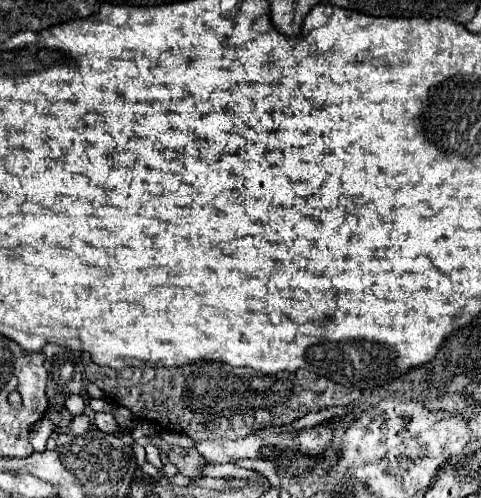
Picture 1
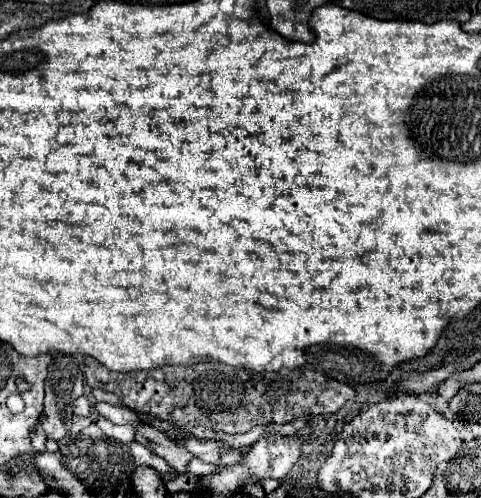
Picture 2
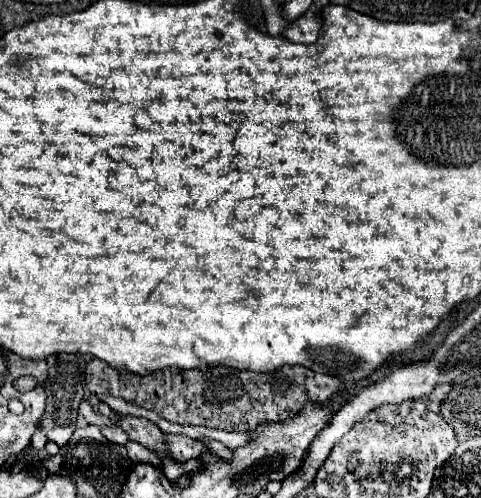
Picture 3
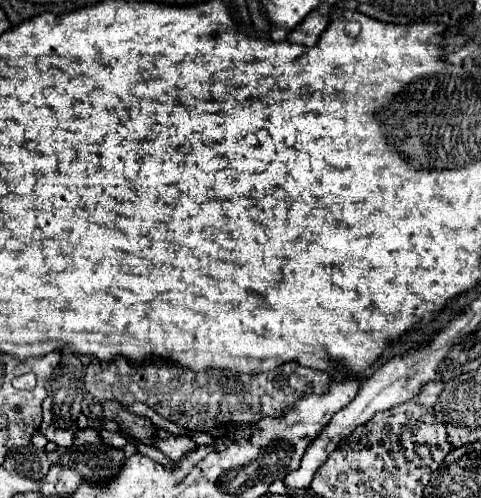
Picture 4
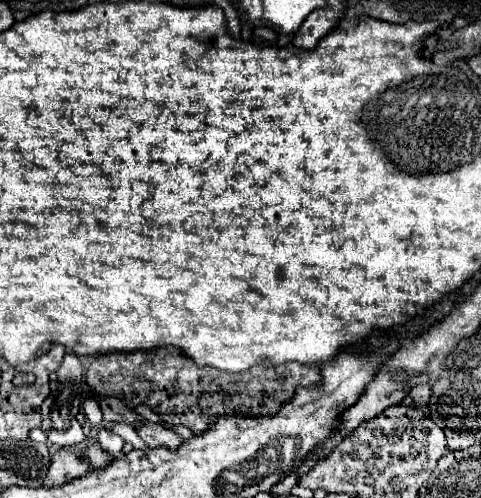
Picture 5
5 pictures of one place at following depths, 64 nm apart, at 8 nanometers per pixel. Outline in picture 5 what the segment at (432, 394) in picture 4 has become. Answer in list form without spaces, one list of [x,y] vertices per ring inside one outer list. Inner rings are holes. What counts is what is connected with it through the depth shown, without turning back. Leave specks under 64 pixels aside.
[[[430,384],[412,388],[412,390],[410,390],[410,398],[412,398],[412,402],[414,402],[414,404],[418,404],[418,406],[428,404],[428,400],[430,400]]]

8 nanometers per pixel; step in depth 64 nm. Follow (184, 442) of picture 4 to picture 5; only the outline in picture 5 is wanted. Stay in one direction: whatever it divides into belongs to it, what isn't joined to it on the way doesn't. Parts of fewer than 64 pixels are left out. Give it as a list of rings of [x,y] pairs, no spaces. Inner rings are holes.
[[[144,420],[140,426],[136,426],[134,428],[136,430],[136,434],[148,444],[148,446],[158,446],[158,444],[168,444],[168,448],[174,448],[182,438],[180,436],[176,436],[174,432],[170,432],[170,430],[166,430],[164,426],[160,426],[160,424],[154,424],[154,422],[148,422],[148,420]]]

